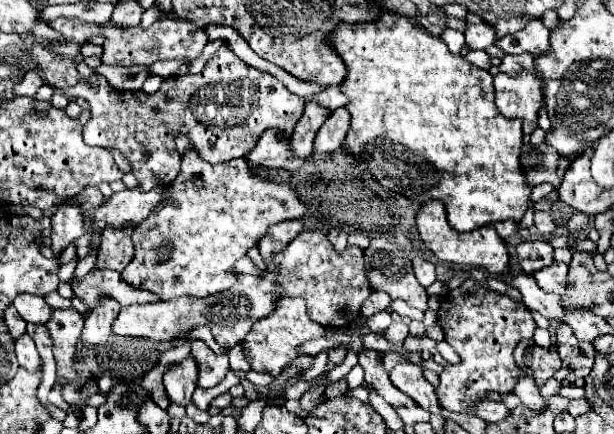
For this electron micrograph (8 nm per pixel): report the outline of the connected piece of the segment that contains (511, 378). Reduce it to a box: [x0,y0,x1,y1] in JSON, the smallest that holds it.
[435,278,537,414]

